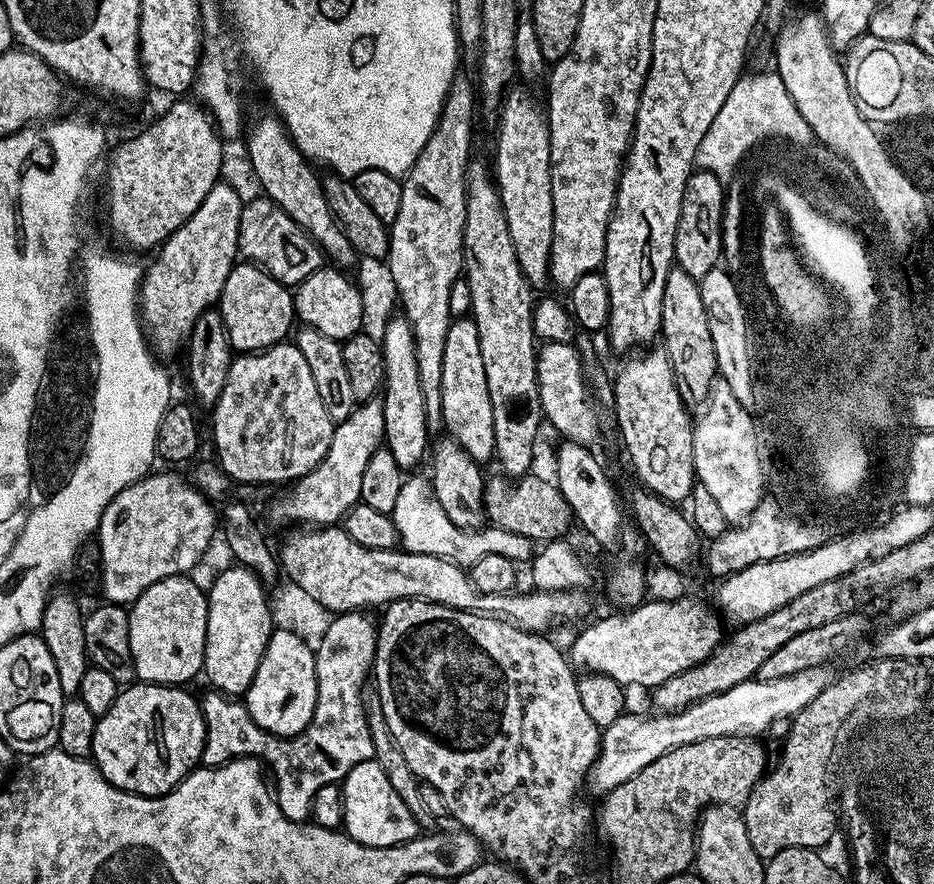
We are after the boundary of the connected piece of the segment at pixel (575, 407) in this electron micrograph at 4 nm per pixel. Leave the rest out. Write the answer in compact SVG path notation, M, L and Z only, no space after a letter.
M544 342L536 349L536 377L540 395L540 411L561 432L561 437L579 444L595 445L600 436L600 416L590 385L584 375L580 351L575 343Z

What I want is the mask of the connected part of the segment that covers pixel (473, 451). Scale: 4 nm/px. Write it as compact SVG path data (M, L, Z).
M470 318L453 319L451 326L446 334L446 346L442 350L442 414L444 415L444 427L447 435L458 442L458 446L462 446L462 450L466 450L466 454L470 454L470 458L474 458L477 462L485 462L484 460L492 460L496 454L496 443L494 442L494 410L490 406L490 390L486 390L486 370L482 367L482 350L478 350L478 326Z

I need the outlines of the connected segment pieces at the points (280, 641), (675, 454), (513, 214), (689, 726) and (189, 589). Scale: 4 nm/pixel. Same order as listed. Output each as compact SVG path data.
M276 628L266 642L258 674L242 697L250 718L275 736L297 736L307 726L316 705L316 654L296 634Z
M663 347L629 355L625 360L628 361L617 370L616 376L614 372L612 389L616 424L620 427L628 460L643 487L668 503L679 505L680 500L687 501L691 497L692 488L698 483L692 441L693 417L688 417L689 409L678 394L672 363Z
M519 86L520 88L513 87L511 91L504 97L504 102L500 106L498 113L498 121L500 125L496 128L496 164L494 160L494 179L496 182L496 189L500 191L500 201L504 207L506 214L506 226L510 230L510 238L514 242L514 254L518 258L518 266L522 266L522 274L527 278L528 283L533 286L539 284L548 284L550 277L548 274L548 267L550 266L550 250L551 243L554 242L554 194L552 193L552 167L550 166L550 138L548 137L548 117L545 109L540 108L532 101L532 96L527 92L527 87Z
M820 665L778 679L748 679L720 694L710 695L675 712L660 712L653 714L654 716L625 712L608 728L603 729L599 754L592 764L587 787L592 788L598 796L607 795L622 782L632 780L662 754L678 746L722 736L760 736L760 733L774 722L784 718L791 719L814 698L820 696L832 680L828 670Z
M187 575L154 582L128 608L130 654L134 658L136 680L146 684L184 686L204 671L208 598Z

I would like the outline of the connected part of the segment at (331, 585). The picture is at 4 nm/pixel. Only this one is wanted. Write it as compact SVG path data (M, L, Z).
M312 526L296 531L300 532L290 533L284 545L278 548L278 564L287 579L302 586L332 614L363 608L372 610L375 604L387 606L394 600L429 600L458 610L499 616L519 628L525 628L527 632L544 634L557 622L575 621L575 616L582 615L588 608L588 600L583 596L585 593L580 590L529 590L521 596L486 594L477 590L471 575L465 569L463 572L455 564L455 559L396 548L370 550L366 546L358 546L358 542L354 542L354 538L350 538L350 534L340 526Z

